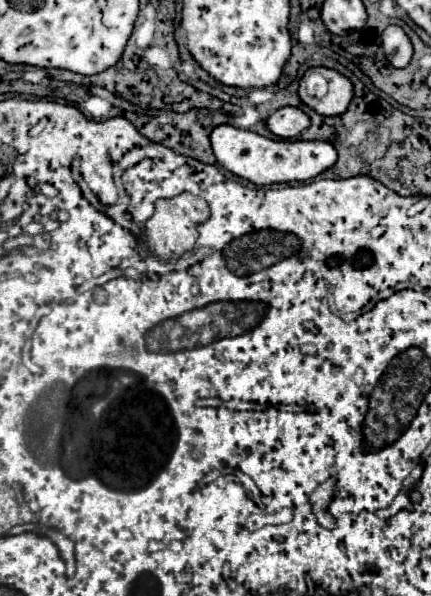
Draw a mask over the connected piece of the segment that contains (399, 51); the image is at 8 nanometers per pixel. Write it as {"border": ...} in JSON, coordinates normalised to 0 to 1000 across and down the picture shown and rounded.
{"border":[[[900,44],[886,57],[886,84],[914,114],[947,111],[956,97],[956,70],[928,44]]]}

